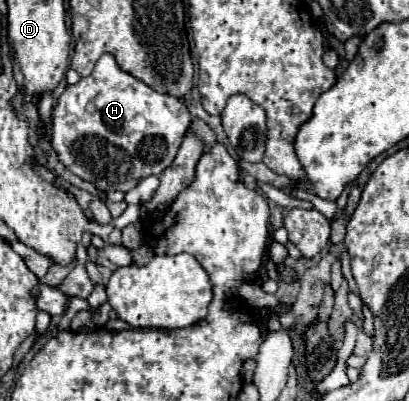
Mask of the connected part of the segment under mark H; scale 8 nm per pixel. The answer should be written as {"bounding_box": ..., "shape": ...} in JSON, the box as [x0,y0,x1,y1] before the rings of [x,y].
{"bounding_box":[52,53,190,191],"shape":[[[104,53],[88,77],[76,85],[66,85],[52,111],[52,147],[60,163],[84,181],[94,183],[102,191],[130,191],[148,175],[160,175],[172,165],[176,151],[190,127],[190,111],[186,103],[168,93],[158,93],[138,77],[118,67],[114,55]]]}

